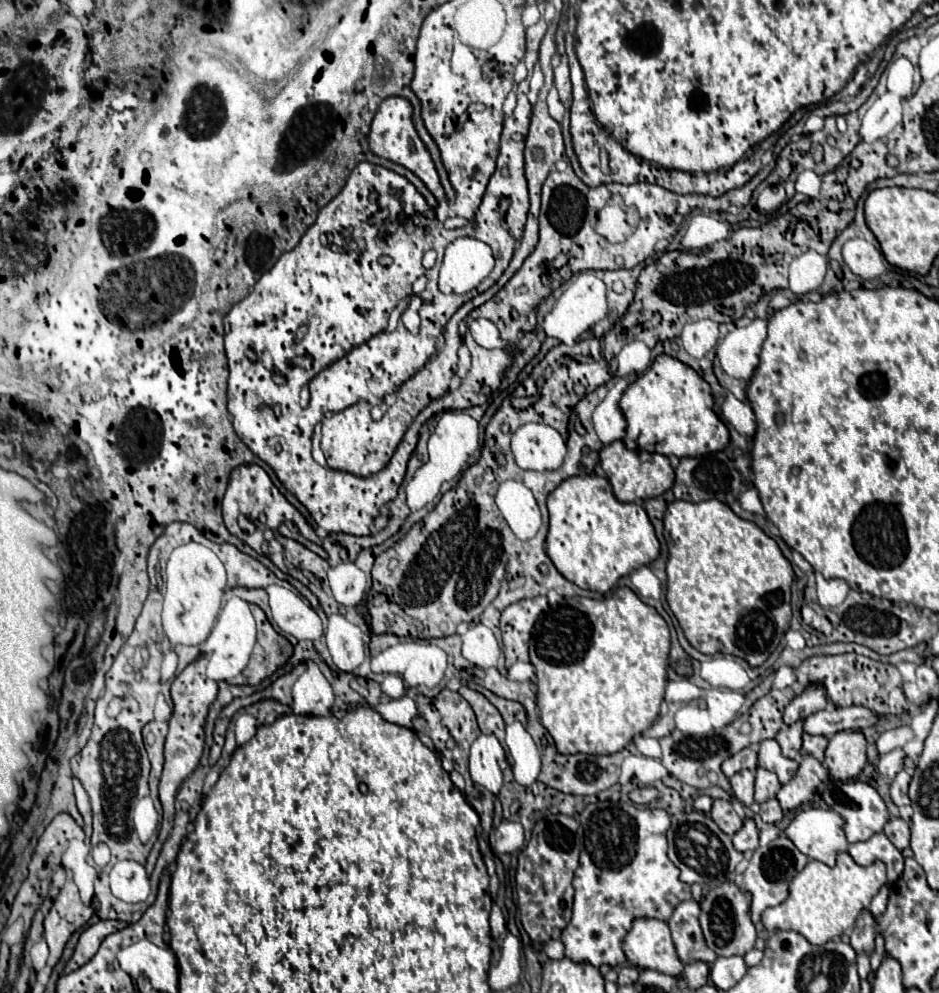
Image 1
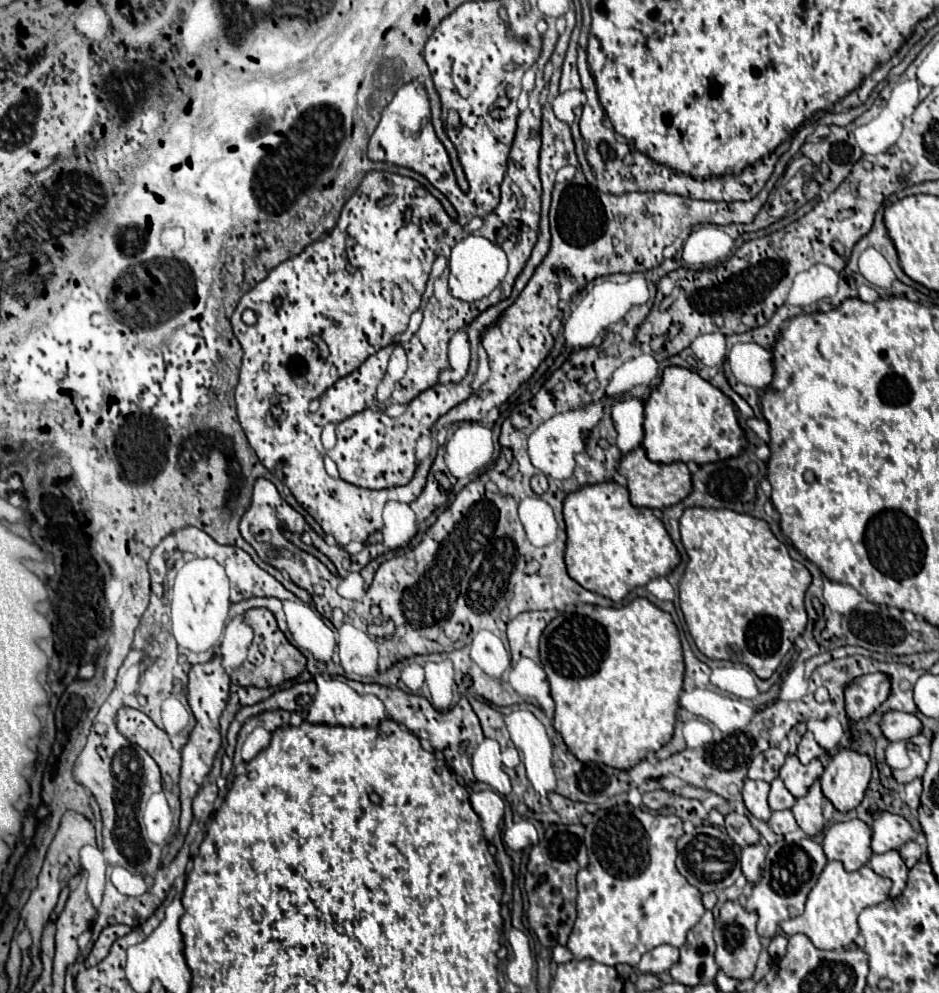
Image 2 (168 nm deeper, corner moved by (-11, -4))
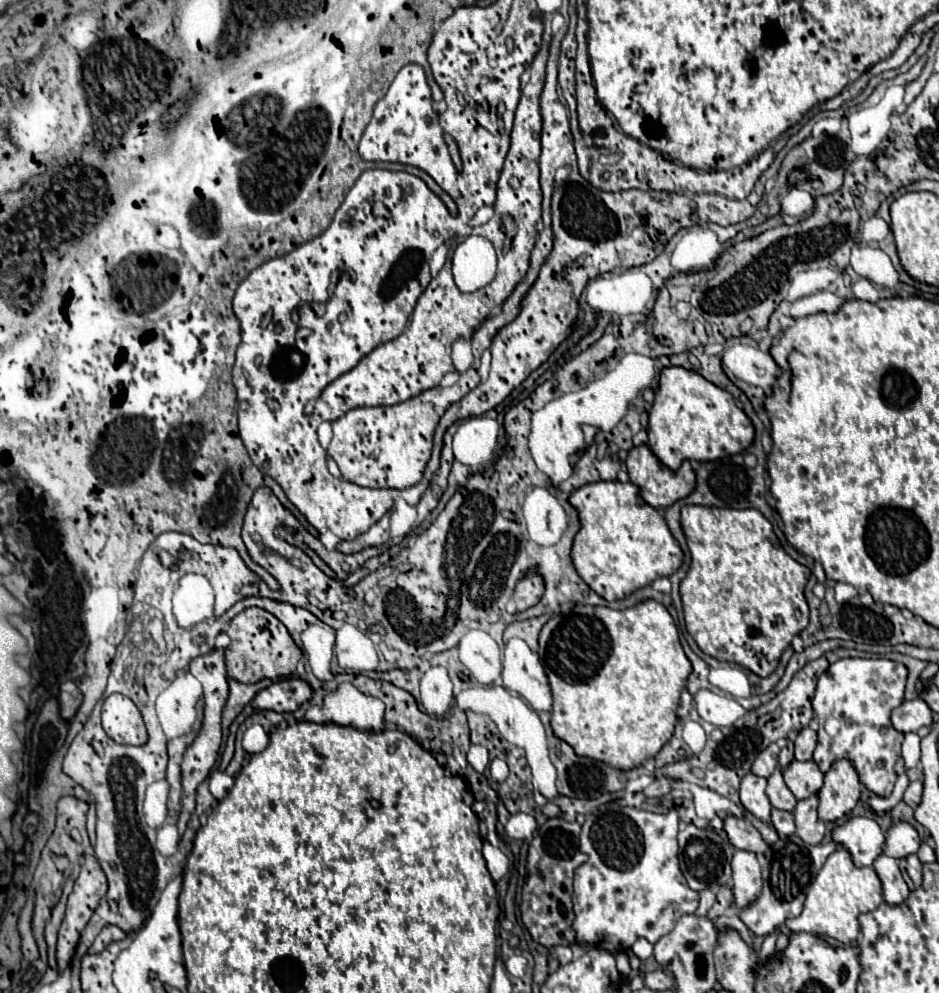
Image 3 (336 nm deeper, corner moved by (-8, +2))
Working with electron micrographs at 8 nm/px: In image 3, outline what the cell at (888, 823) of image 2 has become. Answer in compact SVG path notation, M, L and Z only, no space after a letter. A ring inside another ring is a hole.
M899 822L899 824L893 824L887 834L885 834L887 842L885 842L885 854L891 856L891 858L905 858L907 854L917 854L919 846L921 846L921 840L919 840L919 834L917 830L907 824L907 822Z

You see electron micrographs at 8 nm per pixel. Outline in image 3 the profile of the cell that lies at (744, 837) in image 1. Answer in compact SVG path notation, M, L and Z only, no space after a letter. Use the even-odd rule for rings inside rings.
M737 850L731 860L733 868L733 896L737 910L747 908L761 894L761 866L755 854Z

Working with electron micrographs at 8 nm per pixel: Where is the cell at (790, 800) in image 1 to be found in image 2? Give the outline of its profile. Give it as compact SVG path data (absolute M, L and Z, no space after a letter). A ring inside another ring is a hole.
M820 778L810 786L806 796L796 800L792 812L796 816L798 826L802 828L802 832L806 836L814 836L820 830L824 830L824 826L830 822L830 818L834 814L834 806L824 796L822 786L820 786Z

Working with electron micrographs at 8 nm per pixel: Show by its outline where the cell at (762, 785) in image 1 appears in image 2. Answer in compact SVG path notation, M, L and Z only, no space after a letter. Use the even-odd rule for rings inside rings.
M776 778L772 782L772 790L770 790L768 802L770 802L770 808L772 810L786 810L786 808L792 808L794 806L796 798L788 792L788 788L784 786L784 782L780 778Z

